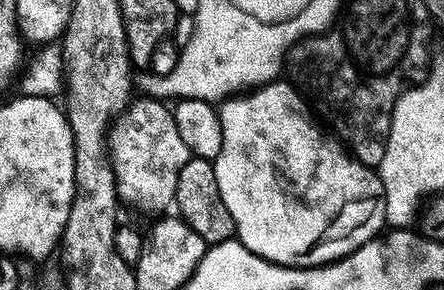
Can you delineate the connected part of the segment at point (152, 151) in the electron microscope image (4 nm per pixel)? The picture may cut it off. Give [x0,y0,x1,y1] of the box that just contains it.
[109,99,192,209]

